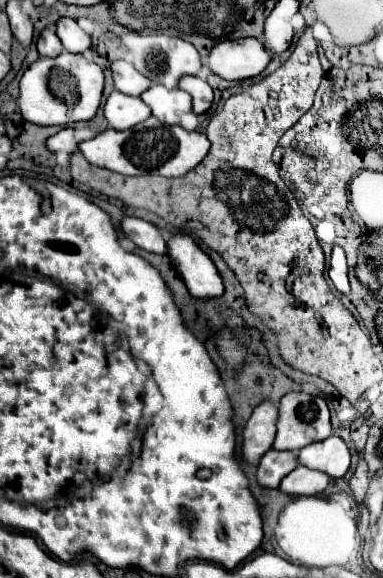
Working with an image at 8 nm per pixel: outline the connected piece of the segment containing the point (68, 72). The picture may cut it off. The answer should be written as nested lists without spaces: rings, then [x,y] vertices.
[[[63,51],[55,59],[41,57],[23,73],[19,107],[23,117],[35,125],[67,125],[75,121],[89,121],[95,117],[101,95],[103,95],[105,75],[103,69],[87,59],[85,55],[73,55]]]

